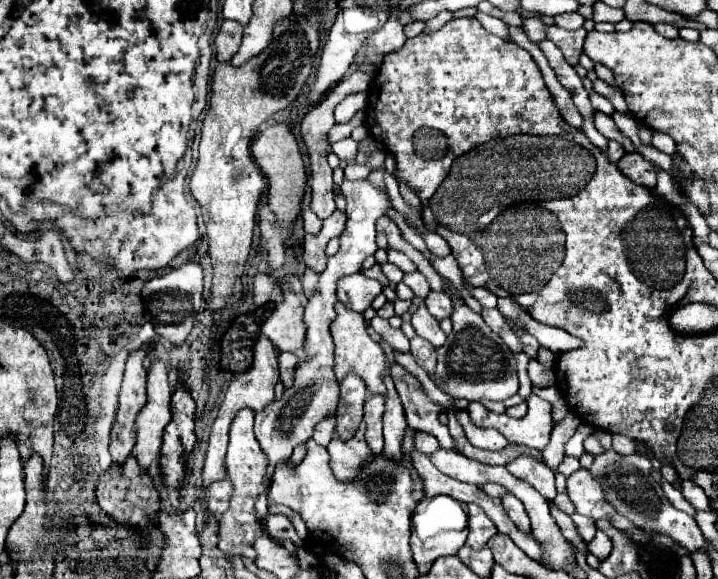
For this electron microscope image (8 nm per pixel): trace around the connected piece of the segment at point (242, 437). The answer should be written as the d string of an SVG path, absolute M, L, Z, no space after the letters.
M241 410L231 424L229 450L227 450L227 474L229 474L229 480L233 482L235 492L233 492L229 510L219 516L219 548L229 556L247 556L251 560L257 556L253 554L253 542L265 532L265 528L263 528L263 520L257 518L257 514L253 514L253 506L261 490L267 488L265 486L267 466L269 466L269 460L265 458L265 452L261 450L261 446L257 446L257 438L253 434L253 412Z

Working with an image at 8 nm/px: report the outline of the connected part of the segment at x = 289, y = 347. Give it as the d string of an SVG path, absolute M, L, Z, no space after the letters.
M285 276L283 278L291 290L285 290L283 302L277 304L277 308L271 312L269 320L263 324L261 332L281 350L281 352L293 352L299 356L299 360L309 358L305 352L305 322L303 322L303 310L307 304L307 296L303 294L301 282L297 276Z

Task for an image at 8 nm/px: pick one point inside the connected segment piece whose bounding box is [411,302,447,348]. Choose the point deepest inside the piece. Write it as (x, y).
(425, 325)

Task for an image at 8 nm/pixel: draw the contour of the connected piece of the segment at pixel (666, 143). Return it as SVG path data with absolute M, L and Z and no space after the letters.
M653 132L651 144L653 144L657 150L661 150L661 152L665 152L665 154L669 154L669 156L673 156L673 154L675 154L675 142L673 142L673 138L671 138L669 134Z

